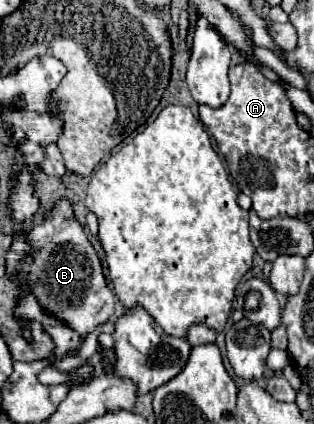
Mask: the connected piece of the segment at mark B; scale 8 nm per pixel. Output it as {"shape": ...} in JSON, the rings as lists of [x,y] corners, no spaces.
{"shape":[[[66,199],[56,203],[46,221],[36,223],[24,235],[34,251],[34,259],[28,261],[34,293],[46,311],[64,319],[84,337],[114,315],[114,293],[108,289],[100,261]]]}

